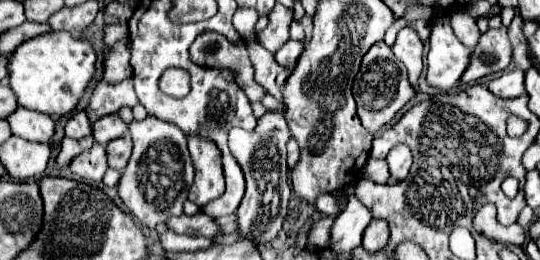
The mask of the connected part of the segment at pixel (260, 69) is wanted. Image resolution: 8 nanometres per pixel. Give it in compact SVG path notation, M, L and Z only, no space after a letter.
M249 42L247 50L255 68L255 82L259 82L271 96L281 100L281 86L289 78L291 70L279 66L273 54L269 50L263 50L263 46L259 46L257 42Z

